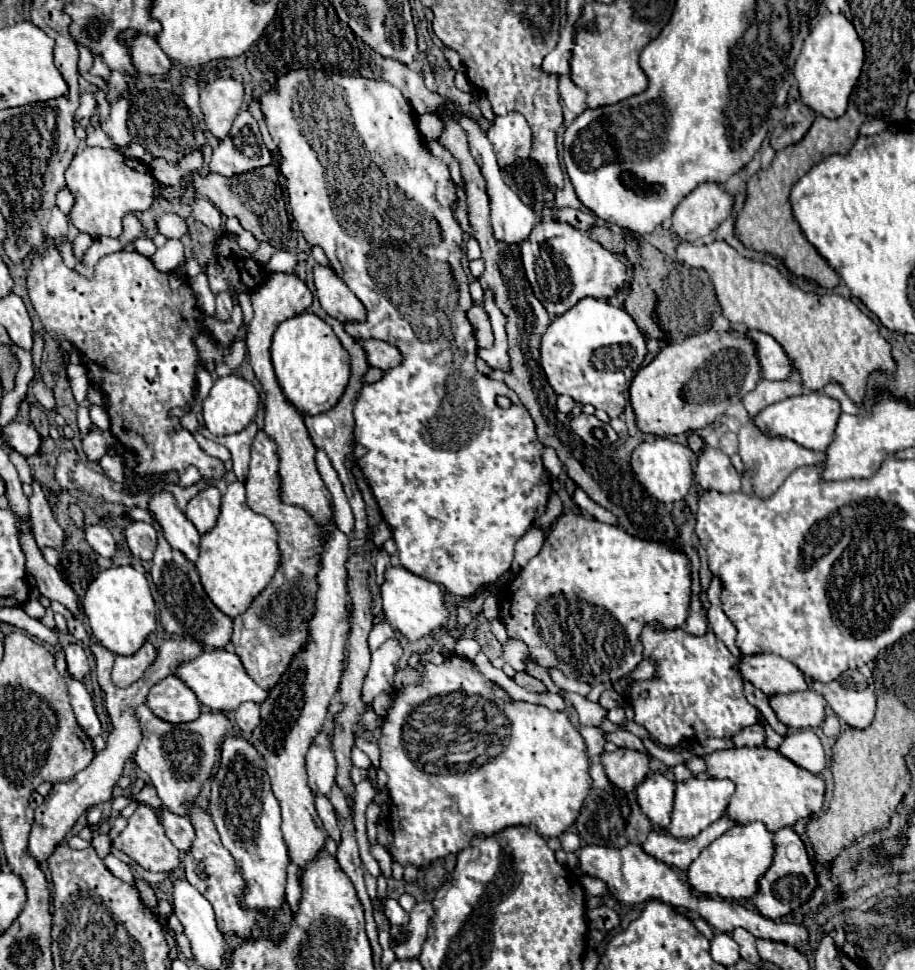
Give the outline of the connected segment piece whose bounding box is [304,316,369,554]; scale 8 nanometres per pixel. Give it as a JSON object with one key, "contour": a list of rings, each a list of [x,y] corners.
{"contour":[[[327,316],[325,322],[333,328],[333,332],[335,332],[337,338],[341,340],[341,344],[343,344],[343,346],[349,350],[349,354],[351,354],[351,380],[349,380],[349,386],[347,386],[347,390],[343,392],[343,396],[341,396],[341,400],[337,402],[335,408],[331,408],[331,410],[316,416],[305,416],[304,423],[315,447],[321,448],[321,450],[325,448],[327,456],[331,458],[333,468],[337,470],[337,474],[339,474],[339,478],[341,478],[341,482],[343,482],[343,490],[345,490],[345,494],[347,494],[347,500],[349,500],[351,510],[353,510],[353,516],[355,516],[355,530],[353,530],[351,536],[349,536],[349,552],[351,552],[351,554],[357,554],[357,552],[361,552],[361,548],[363,548],[363,544],[365,544],[365,540],[367,540],[369,522],[367,522],[367,506],[365,506],[365,500],[363,500],[363,496],[361,496],[361,490],[359,490],[357,480],[355,480],[355,476],[353,476],[353,466],[357,464],[357,458],[355,458],[355,456],[349,456],[349,454],[353,452],[353,448],[355,448],[355,438],[353,438],[355,422],[353,422],[351,412],[353,412],[353,404],[355,404],[355,400],[357,400],[357,396],[359,396],[359,392],[361,392],[361,388],[363,388],[363,376],[365,376],[369,364],[367,364],[367,352],[365,352],[363,346],[359,344],[359,340],[355,340],[353,336],[349,336],[349,334],[345,332],[345,328],[343,328],[341,322],[333,320],[331,316]]]}

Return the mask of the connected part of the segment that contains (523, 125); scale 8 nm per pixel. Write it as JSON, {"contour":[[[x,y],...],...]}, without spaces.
{"contour":[[[519,112],[497,116],[487,136],[501,168],[513,164],[515,158],[527,158],[531,154],[531,128]]]}

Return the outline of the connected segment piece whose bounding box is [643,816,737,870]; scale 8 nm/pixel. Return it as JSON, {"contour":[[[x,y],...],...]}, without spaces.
{"contour":[[[721,818],[715,824],[711,824],[707,830],[703,830],[697,838],[691,840],[679,840],[667,834],[659,834],[659,832],[651,832],[643,844],[645,852],[649,852],[651,856],[657,856],[657,860],[671,864],[679,870],[687,870],[689,864],[701,854],[701,850],[715,838],[719,838],[721,834],[725,834],[729,828],[737,826],[737,822],[733,822],[731,818]]]}

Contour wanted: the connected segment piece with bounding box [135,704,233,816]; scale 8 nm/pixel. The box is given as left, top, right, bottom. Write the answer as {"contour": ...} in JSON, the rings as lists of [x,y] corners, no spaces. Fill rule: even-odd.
{"contour":[[[145,704],[137,708],[137,716],[143,728],[143,740],[135,752],[135,764],[149,774],[163,806],[177,816],[187,816],[189,804],[197,800],[203,782],[213,774],[219,744],[231,734],[233,722],[223,712],[203,712],[193,722],[171,724],[157,718]]]}

